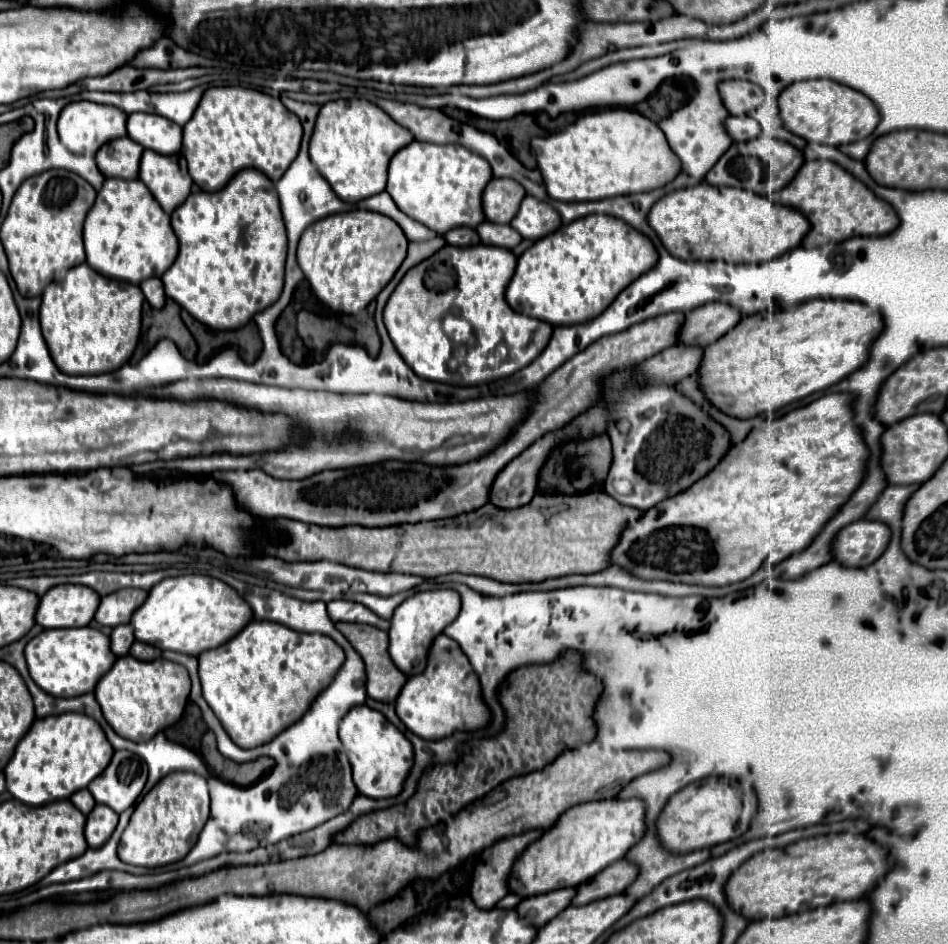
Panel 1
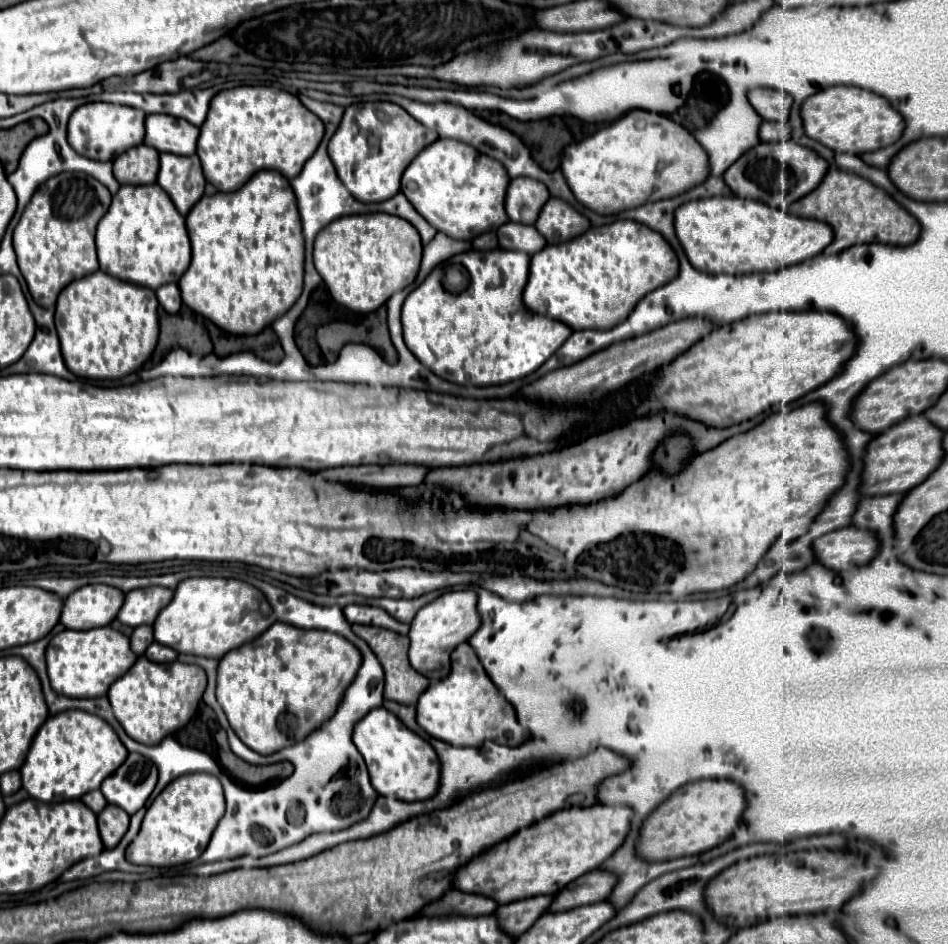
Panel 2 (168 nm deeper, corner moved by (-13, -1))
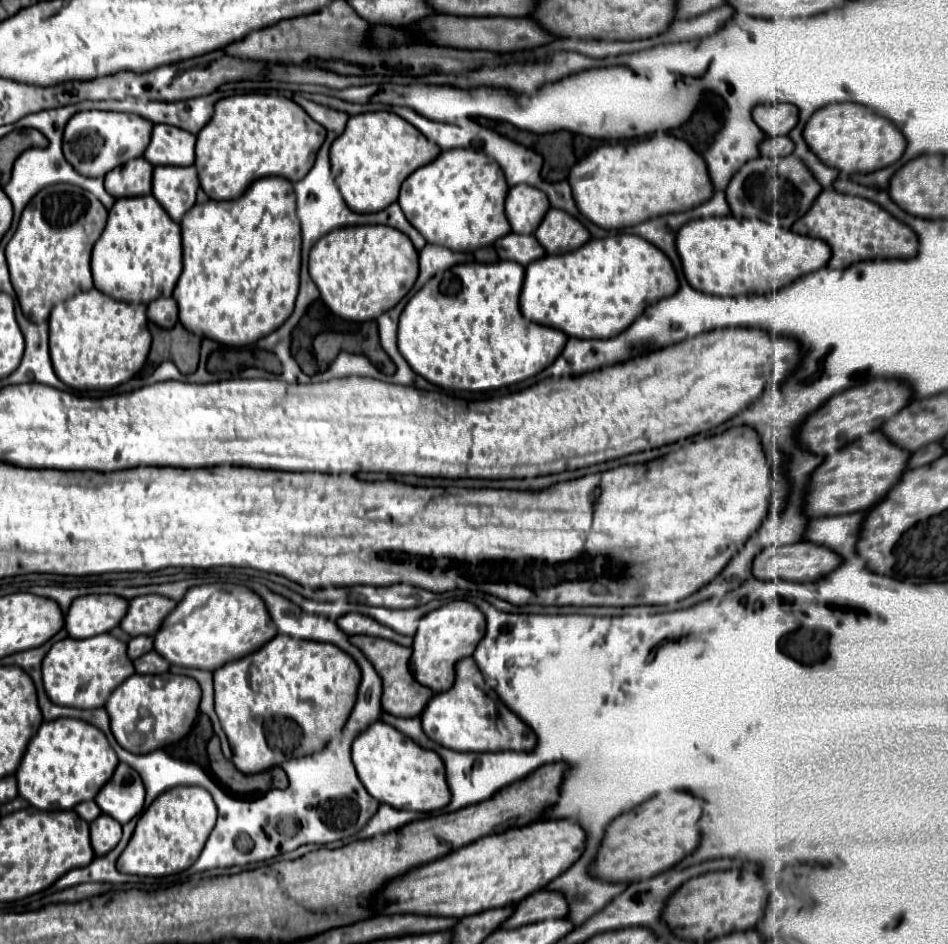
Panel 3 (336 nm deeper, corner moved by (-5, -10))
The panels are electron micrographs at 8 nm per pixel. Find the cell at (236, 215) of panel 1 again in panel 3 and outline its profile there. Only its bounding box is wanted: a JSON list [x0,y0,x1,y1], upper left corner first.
[173,177,301,347]

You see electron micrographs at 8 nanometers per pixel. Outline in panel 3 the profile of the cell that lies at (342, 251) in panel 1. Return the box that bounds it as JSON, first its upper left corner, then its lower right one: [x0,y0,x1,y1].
[309,225,419,321]

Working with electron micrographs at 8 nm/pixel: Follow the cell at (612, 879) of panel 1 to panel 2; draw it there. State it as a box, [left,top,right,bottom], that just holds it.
[549,870,615,912]

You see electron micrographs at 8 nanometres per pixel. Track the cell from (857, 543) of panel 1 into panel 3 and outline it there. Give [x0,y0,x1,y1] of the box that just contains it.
[751,541,841,581]

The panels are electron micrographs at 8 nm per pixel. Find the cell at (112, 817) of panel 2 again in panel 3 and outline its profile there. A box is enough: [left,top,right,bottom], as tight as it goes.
[89,815,121,855]

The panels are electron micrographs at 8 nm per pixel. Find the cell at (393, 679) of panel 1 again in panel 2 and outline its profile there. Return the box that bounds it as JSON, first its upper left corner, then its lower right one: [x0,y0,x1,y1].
[353,624,429,706]

